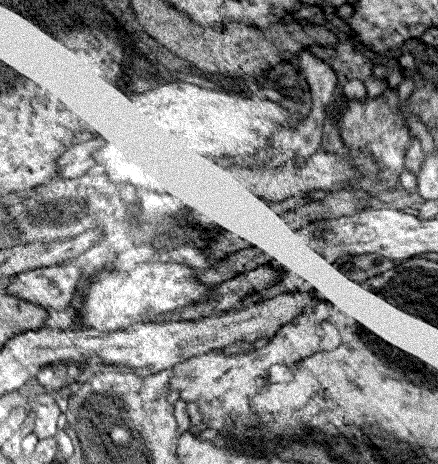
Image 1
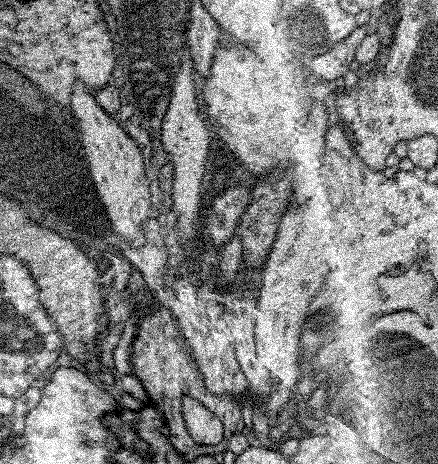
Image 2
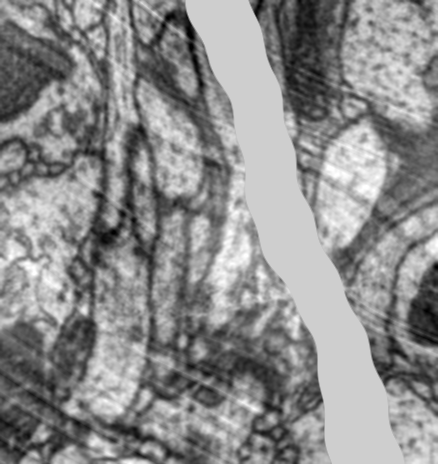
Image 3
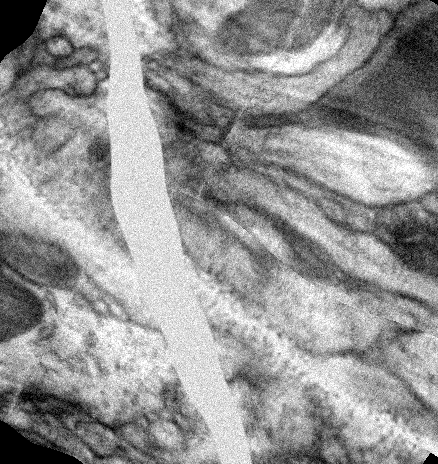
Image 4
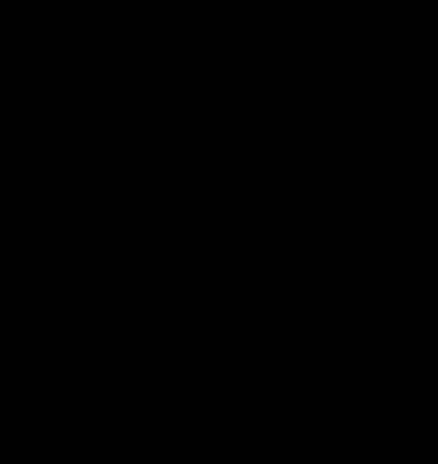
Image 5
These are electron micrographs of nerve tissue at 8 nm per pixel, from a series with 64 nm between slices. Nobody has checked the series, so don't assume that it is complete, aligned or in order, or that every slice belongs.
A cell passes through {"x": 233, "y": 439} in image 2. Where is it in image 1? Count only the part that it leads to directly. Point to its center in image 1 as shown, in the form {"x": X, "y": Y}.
{"x": 408, "y": 179}

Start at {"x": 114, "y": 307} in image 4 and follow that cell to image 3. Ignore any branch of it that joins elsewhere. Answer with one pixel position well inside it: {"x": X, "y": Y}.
{"x": 88, "y": 249}

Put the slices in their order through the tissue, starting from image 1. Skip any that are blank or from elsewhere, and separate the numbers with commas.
1, 3, 4, 2

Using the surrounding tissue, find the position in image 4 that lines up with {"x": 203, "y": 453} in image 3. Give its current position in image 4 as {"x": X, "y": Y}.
{"x": 52, "y": 125}

